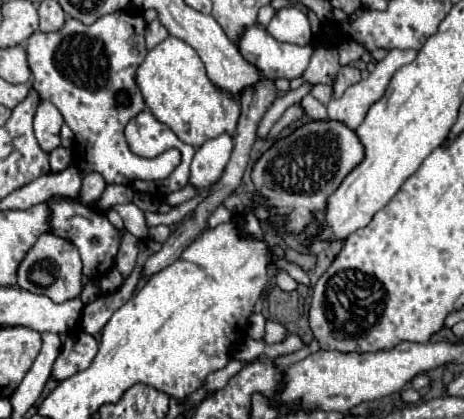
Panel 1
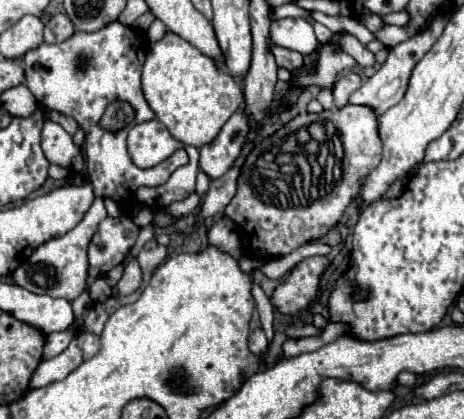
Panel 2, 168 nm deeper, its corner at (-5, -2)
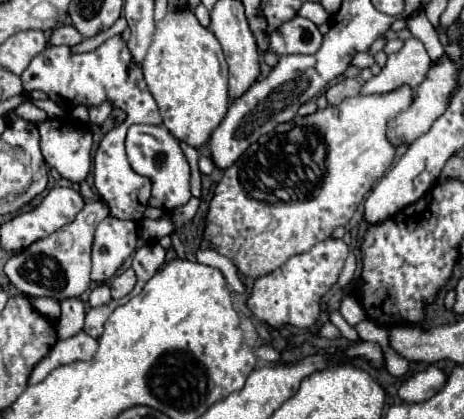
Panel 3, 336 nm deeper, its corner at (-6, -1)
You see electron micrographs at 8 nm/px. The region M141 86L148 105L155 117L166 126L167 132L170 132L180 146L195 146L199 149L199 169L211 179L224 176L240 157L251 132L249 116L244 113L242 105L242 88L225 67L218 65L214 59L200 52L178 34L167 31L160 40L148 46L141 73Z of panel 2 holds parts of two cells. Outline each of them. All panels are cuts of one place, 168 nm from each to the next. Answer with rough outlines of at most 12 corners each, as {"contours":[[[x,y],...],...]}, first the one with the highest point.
{"contours":[[[169,31],[141,86],[180,146],[210,144],[244,102],[224,66]],[[238,108],[210,144],[199,148],[199,169],[224,176],[240,157],[250,132]]]}

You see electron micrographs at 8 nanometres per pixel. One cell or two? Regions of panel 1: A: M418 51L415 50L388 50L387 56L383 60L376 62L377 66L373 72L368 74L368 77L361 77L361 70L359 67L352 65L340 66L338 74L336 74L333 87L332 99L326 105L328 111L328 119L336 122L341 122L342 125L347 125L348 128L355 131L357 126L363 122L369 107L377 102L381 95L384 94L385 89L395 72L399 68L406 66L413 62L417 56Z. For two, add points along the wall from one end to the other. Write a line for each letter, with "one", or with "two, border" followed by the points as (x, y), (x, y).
A: two, border (363, 78), (350, 85), (338, 97), (332, 97)

